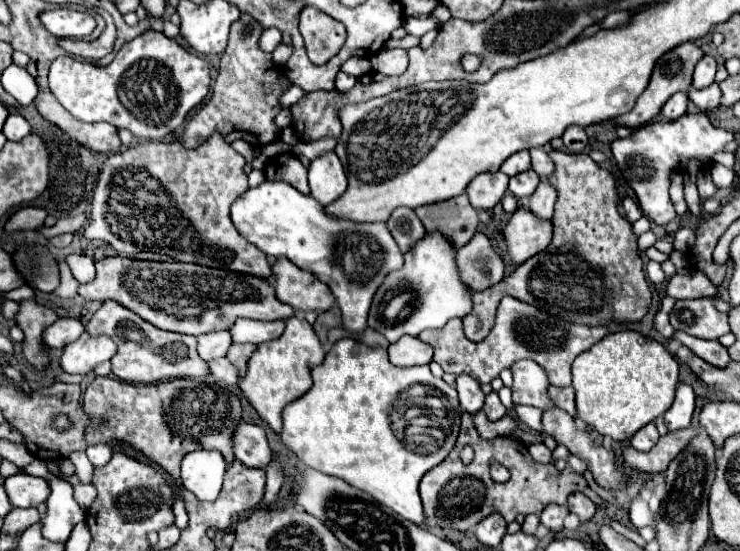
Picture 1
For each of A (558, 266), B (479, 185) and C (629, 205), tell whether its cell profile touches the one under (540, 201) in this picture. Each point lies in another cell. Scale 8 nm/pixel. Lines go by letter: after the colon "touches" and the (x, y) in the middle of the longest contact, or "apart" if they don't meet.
A: touches (556, 197)
B: apart
C: apart

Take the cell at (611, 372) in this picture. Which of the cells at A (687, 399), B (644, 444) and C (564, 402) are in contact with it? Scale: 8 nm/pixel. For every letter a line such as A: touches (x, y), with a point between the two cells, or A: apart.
A: touches (673, 398)
B: touches (640, 429)
C: touches (575, 400)

